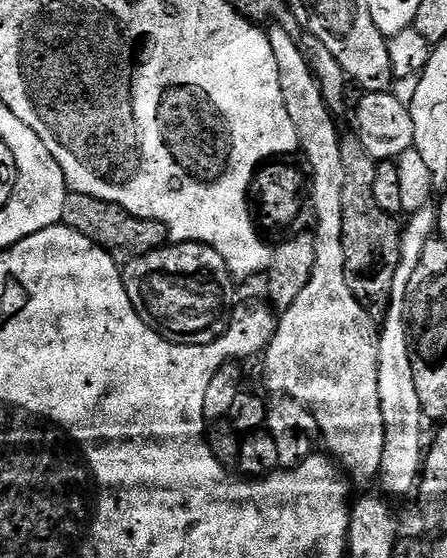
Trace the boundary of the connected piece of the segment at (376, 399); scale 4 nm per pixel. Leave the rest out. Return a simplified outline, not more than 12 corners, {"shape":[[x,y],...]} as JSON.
{"shape":[[269,28],[314,174],[316,269],[269,336],[302,403],[360,482],[384,457],[378,337],[344,277],[344,161],[306,52]]}

